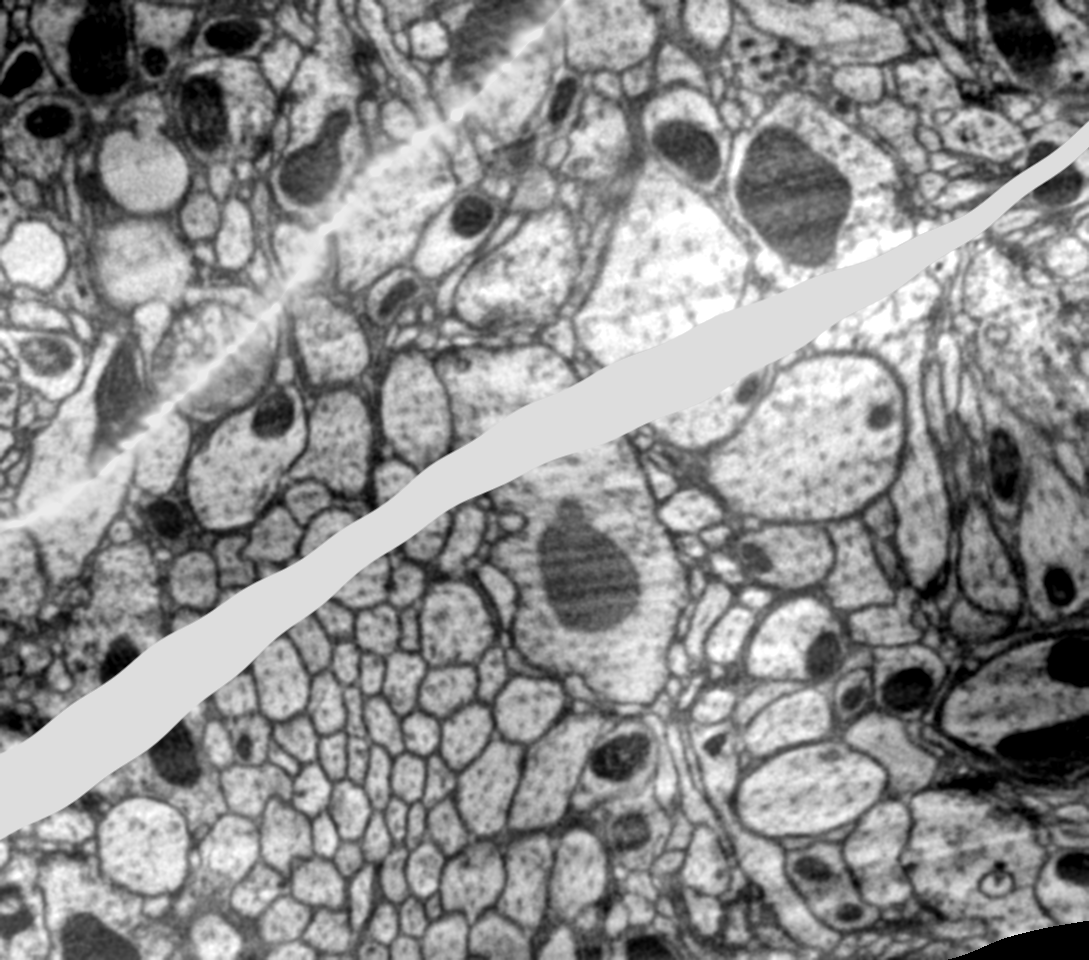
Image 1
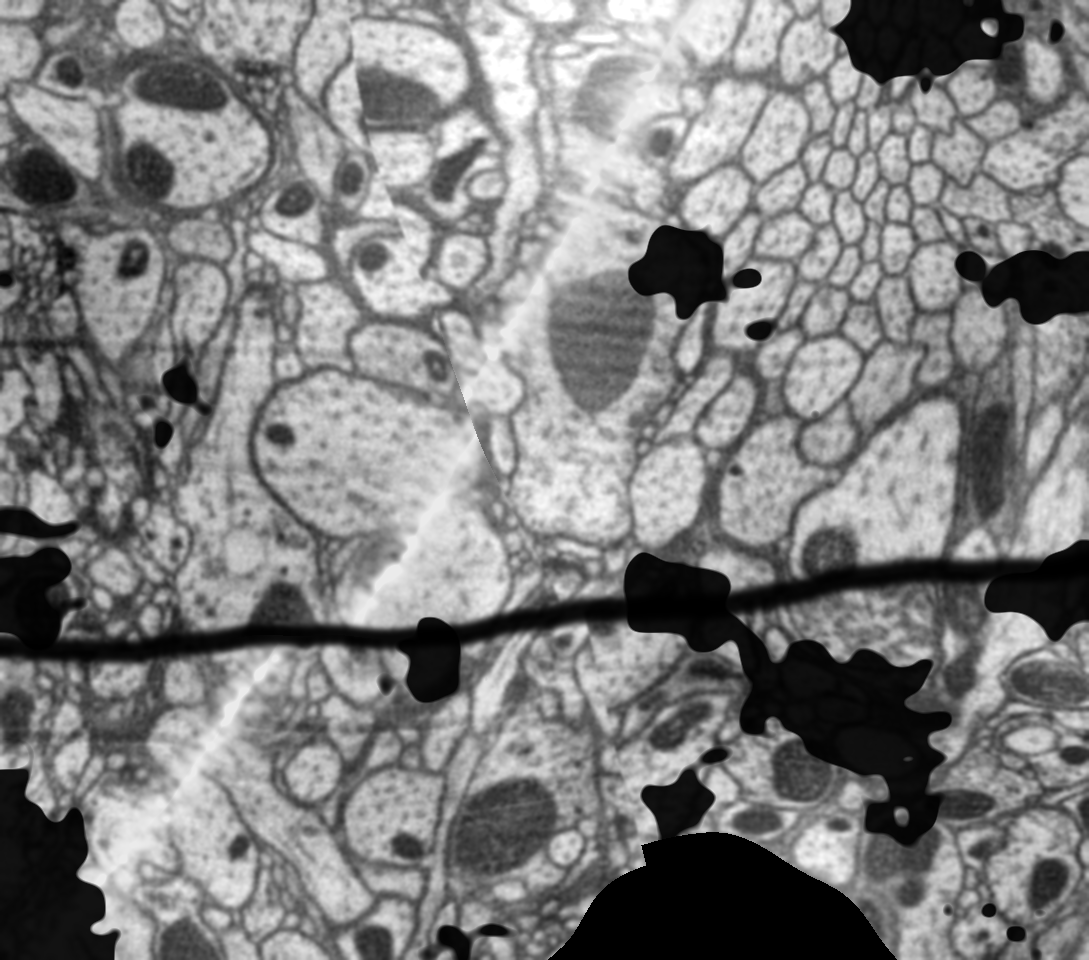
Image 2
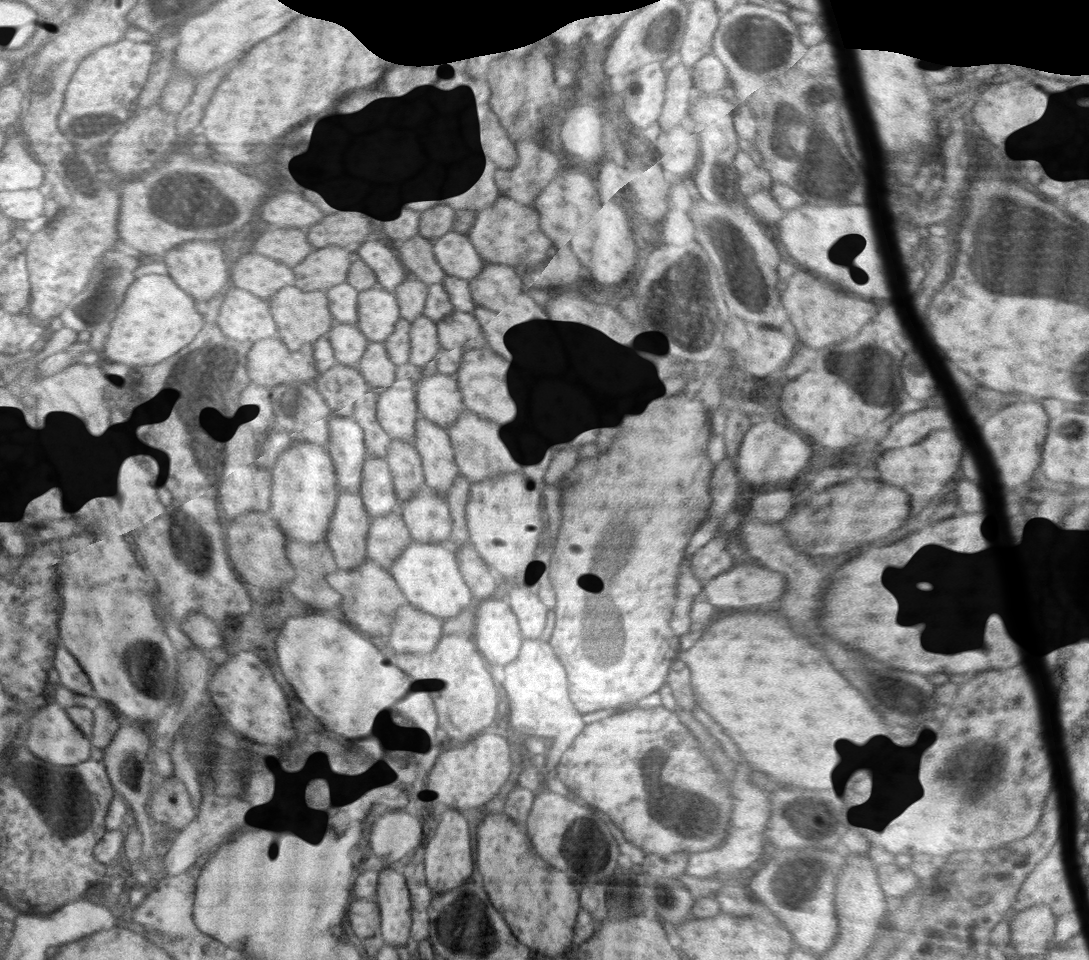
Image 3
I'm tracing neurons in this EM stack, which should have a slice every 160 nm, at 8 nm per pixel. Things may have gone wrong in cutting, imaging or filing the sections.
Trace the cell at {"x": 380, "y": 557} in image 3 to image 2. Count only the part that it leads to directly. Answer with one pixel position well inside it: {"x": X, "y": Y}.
{"x": 863, "y": 322}

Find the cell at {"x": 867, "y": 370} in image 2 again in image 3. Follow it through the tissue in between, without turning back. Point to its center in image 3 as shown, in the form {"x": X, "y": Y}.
{"x": 370, "y": 597}

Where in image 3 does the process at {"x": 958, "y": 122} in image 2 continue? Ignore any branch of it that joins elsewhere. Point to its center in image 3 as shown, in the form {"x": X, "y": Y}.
{"x": 301, "y": 314}

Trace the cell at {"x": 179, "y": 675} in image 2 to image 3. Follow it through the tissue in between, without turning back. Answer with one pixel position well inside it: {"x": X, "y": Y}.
{"x": 1032, "y": 927}

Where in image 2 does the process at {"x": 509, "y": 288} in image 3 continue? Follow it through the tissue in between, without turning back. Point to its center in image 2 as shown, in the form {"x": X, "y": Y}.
{"x": 822, "y": 111}

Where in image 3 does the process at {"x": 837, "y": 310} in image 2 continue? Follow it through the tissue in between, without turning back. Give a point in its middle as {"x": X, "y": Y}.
{"x": 429, "y": 518}

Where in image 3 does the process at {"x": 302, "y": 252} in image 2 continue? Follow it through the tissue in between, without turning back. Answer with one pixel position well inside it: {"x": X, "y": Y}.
{"x": 907, "y": 431}

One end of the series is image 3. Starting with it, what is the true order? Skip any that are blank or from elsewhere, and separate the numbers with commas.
3, 1, 2

